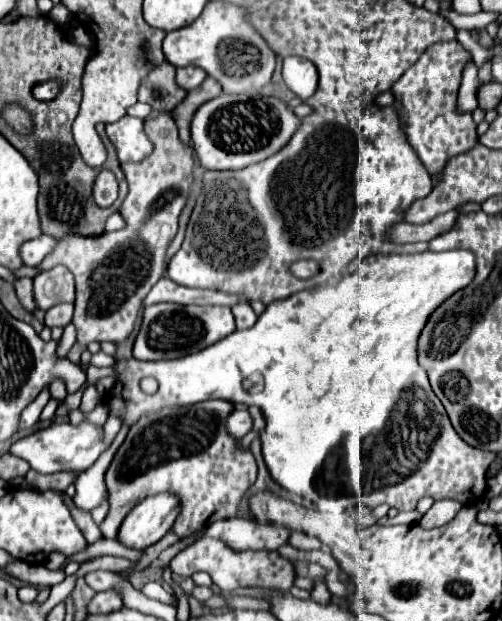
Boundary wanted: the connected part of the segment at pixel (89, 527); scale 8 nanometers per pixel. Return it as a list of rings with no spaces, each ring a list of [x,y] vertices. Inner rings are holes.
[[[59,492],[61,496],[63,496],[63,500],[65,500],[65,504],[69,506],[69,510],[71,510],[71,516],[73,516],[73,520],[75,520],[75,524],[79,526],[79,530],[83,532],[83,536],[85,536],[85,540],[89,542],[89,544],[93,544],[95,540],[99,540],[101,538],[101,532],[99,532],[99,526],[93,522],[93,518],[91,518],[91,514],[89,512],[85,512],[85,510],[81,510],[81,508],[77,508],[75,506],[75,502],[65,494],[65,492]]]

